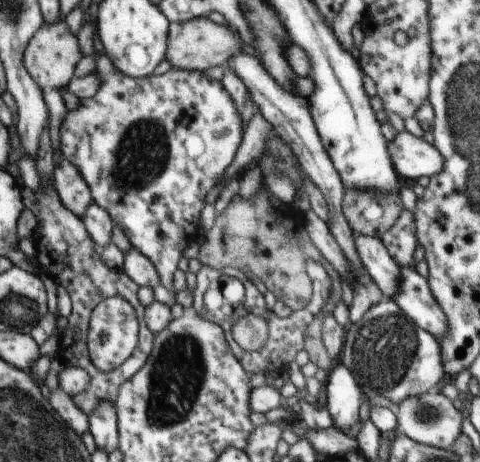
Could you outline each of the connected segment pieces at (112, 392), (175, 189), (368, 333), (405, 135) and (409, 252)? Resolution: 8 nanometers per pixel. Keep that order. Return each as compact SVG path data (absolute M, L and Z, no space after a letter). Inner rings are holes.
M40 183L36 194L33 194L29 188L22 189L23 203L30 208L37 219L35 231L37 234L37 248L40 252L40 258L51 266L54 277L68 291L71 298L72 310L67 318L64 331L61 334L62 347L64 350L63 357L70 357L70 362L65 361L73 367L84 369L90 377L90 384L83 393L75 394L71 399L74 404L83 410L87 415L91 415L102 401L108 401L115 406L117 396L120 394L121 384L132 379L149 360L153 350L153 340L156 338L154 332L148 327L145 320L145 306L138 299L137 285L128 274L120 270L108 268L100 254L94 250L93 237L88 236L87 228L84 228L84 220L76 218L62 204L56 188L49 183ZM34 203L38 204L38 208ZM110 297L125 298L136 311L139 320L139 344L138 349L132 357L132 376L106 376L106 372L100 370L93 363L92 355L88 347L89 320L92 318L93 311L100 306L104 299Z
M103 55L98 58L95 72L101 76L99 91L92 98L80 100L80 104L76 108L68 110L60 125L62 156L66 157L68 162L71 162L79 170L89 186L93 202L110 215L114 224L122 229L122 232L128 237L131 246L152 261L160 275L161 284L174 291L174 280L178 280L178 272L182 272L178 268L180 258L186 258L186 252L190 252L190 244L194 244L194 241L198 244L200 210L204 206L204 198L212 190L212 186L220 181L224 170L232 164L236 150L242 142L242 119L234 106L234 101L226 94L225 85L216 82L216 80L210 82L210 78L206 78L203 71L185 71L172 68L162 75L132 78L116 70L109 57Z
M388 297L372 305L355 323L346 327L345 343L340 363L353 372L361 391L366 395L382 398L384 405L396 408L412 395L421 395L436 390L436 384L443 379L445 370L441 357L441 346L437 338L420 328L404 311Z
M406 130L397 132L391 141L387 141L387 149L394 170L402 178L418 180L421 176L434 176L443 169L441 152Z
M403 208L400 218L382 236L381 241L387 248L389 255L400 267L415 270L414 250L418 246L415 216Z

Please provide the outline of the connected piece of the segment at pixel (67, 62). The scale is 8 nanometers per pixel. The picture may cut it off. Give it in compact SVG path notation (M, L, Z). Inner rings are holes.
M62 20L43 24L33 36L32 42L26 47L24 63L30 76L37 81L38 86L44 92L50 92L51 90L60 90L68 86L74 77L76 64L84 57L77 34L75 35L71 28Z

